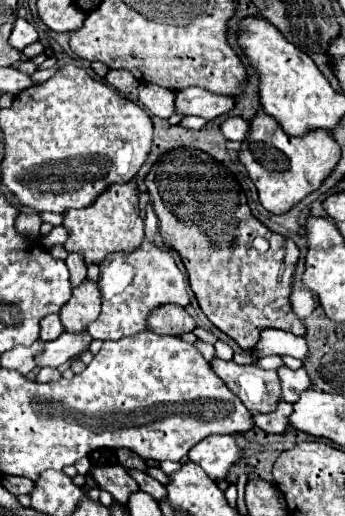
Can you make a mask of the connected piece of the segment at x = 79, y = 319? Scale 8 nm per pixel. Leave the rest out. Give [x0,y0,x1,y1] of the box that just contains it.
[60,281,100,333]

